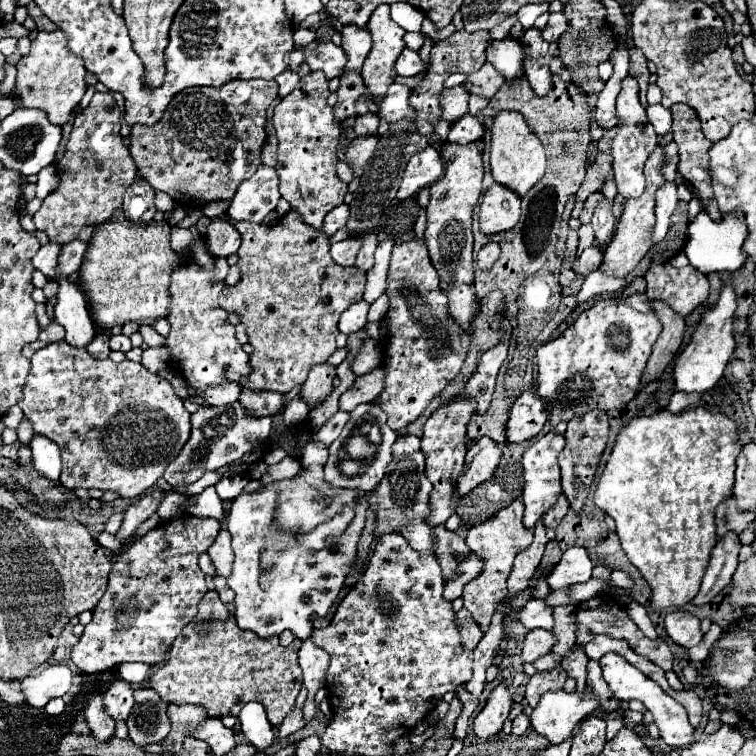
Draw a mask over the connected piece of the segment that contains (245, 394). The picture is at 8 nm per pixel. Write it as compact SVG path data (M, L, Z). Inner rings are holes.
M242 388L238 400L244 404L246 410L254 412L256 416L268 416L268 414L272 416L272 414L280 412L284 396L278 394L278 392L260 392L260 394L256 394L256 392L250 392L250 390Z

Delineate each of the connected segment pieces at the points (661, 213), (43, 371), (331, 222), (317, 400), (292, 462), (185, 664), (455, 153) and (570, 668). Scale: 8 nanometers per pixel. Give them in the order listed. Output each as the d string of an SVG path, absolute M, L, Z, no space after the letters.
M664 182L664 186L660 186L656 192L656 224L652 228L652 244L664 240L664 236L670 228L670 216L672 216L676 204L678 204L676 184Z
M64 340L62 342L54 342L46 348L40 348L38 352L34 352L34 356L30 358L30 374L28 374L28 380L24 384L24 390L22 390L22 398L18 402L18 406L22 408L24 412L24 418L32 424L34 432L40 434L40 436L46 436L50 438L52 442L58 444L60 452L62 452L62 474L60 474L60 484L68 490L76 490L76 488L98 488L102 492L106 490L112 490L116 492L120 498L138 498L142 494L146 494L156 482L158 478L164 474L166 466L180 454L182 446L186 444L188 436L190 436L190 412L184 408L182 400L174 394L174 388L170 386L168 380L160 378L158 374L152 374L148 368L144 368L142 364L138 362L132 362L132 360L124 360L120 364L112 362L112 360L98 360L98 358L92 358L84 348L74 348L70 344L66 344Z
M340 204L338 208L334 208L334 210L330 210L328 214L326 214L326 218L324 218L324 232L328 234L328 236L332 236L336 230L340 230L340 228L344 228L344 224L346 224L346 220L348 220L348 204Z
M318 364L310 370L308 380L300 388L300 396L308 404L308 408L322 404L332 394L334 376L336 376L336 368L328 364Z
M286 456L282 462L268 468L266 476L262 476L262 482L270 484L270 482L276 482L276 480L284 480L284 478L298 478L300 472L302 472L300 462L292 456Z
M206 592L198 604L196 618L182 628L180 636L174 640L170 648L168 660L148 678L148 686L156 690L166 704L200 704L208 710L208 716L212 718L238 716L238 712L242 710L246 702L258 700L266 706L268 718L272 722L278 722L278 720L282 722L284 716L294 710L294 702L302 688L302 670L298 666L300 644L302 640L294 638L294 642L284 648L280 646L278 636L262 640L260 636L254 636L254 632L242 632L236 626L236 620L230 614L228 606L220 602L218 592Z
M446 142L440 156L446 164L446 172L438 184L430 186L430 204L426 208L428 226L424 240L430 252L430 260L440 276L440 292L448 296L450 318L462 330L468 330L472 318L478 314L472 268L472 210L482 194L482 152L474 142L464 146Z
M572 646L570 652L562 658L562 668L578 684L578 694L584 694L586 692L586 688L584 688L586 686L586 664L588 664L588 656L578 646Z

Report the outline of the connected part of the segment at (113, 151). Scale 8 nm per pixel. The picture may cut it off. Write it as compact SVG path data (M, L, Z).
M94 92L90 104L76 116L66 152L56 164L56 170L60 184L44 198L42 208L34 214L36 230L46 232L56 244L74 240L86 226L106 222L122 206L122 196L138 172L120 136L120 108L110 92Z

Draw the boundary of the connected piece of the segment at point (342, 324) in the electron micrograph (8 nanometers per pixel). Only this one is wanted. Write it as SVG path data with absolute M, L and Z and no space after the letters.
M358 300L354 304L350 304L350 308L346 308L340 316L338 328L342 334L352 334L358 332L360 328L366 326L366 314L368 314L370 304L366 300Z

